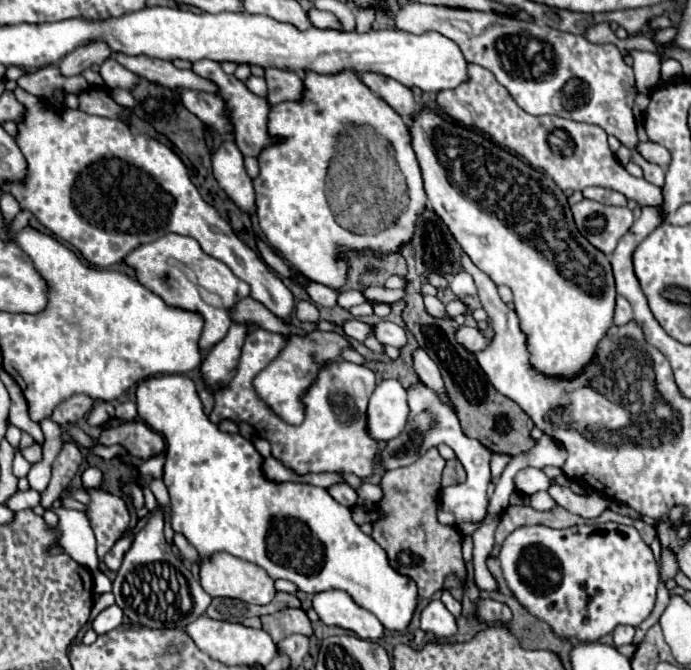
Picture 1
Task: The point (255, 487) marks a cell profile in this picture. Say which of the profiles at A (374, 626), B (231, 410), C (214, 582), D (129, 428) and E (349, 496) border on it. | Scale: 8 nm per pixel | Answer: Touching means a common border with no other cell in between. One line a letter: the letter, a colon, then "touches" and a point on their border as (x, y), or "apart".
A: touches (355, 602)
B: touches (210, 420)
C: touches (240, 559)
D: touches (155, 431)
E: touches (336, 500)

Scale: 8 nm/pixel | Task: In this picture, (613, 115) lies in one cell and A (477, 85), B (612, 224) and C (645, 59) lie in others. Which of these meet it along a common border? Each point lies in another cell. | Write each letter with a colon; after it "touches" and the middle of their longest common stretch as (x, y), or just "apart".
A: touches (531, 113)
B: apart
C: touches (634, 79)

